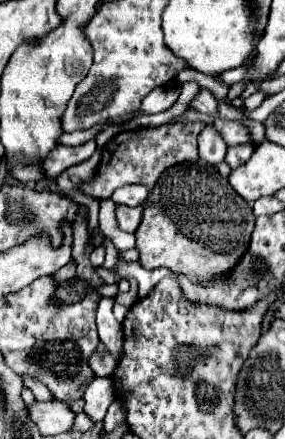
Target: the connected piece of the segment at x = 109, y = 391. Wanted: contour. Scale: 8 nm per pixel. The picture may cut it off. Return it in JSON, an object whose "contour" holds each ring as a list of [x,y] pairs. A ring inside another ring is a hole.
{"contour":[[[96,377],[86,393],[84,393],[84,411],[94,419],[94,421],[102,421],[104,415],[106,415],[106,409],[108,405],[116,399],[116,393],[114,393],[114,381],[110,377]]]}

